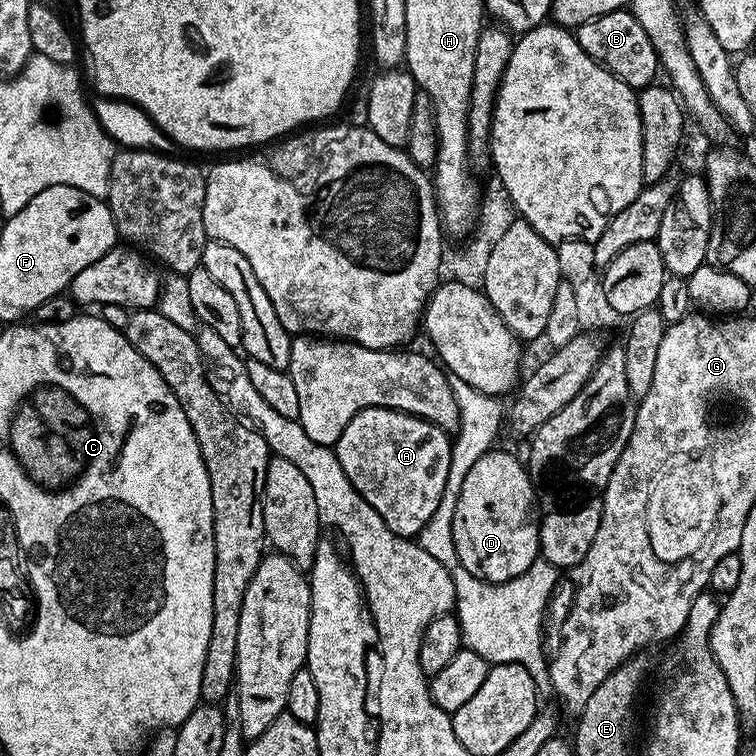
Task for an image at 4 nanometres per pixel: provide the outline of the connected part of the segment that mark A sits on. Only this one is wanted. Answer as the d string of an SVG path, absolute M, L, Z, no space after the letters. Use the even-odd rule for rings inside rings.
M363 408L342 430L338 442L334 445L338 462L342 462L342 470L346 470L346 478L378 510L382 522L390 526L390 530L399 536L419 537L420 531L430 522L430 514L438 510L438 502L442 502L442 490L446 490L446 474L450 474L450 454L452 440L449 433L442 431L421 416L411 416L408 412L399 412L397 408Z

